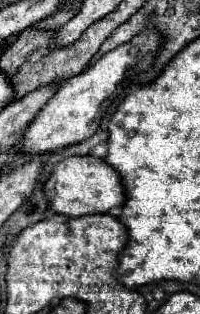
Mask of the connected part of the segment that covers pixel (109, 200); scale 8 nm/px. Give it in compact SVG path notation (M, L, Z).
M89 155L83 157L67 157L59 161L49 179L43 185L43 193L47 197L49 209L65 217L83 217L93 213L107 213L119 205L123 205L123 183L119 181L115 169L107 167L103 159L95 159Z

